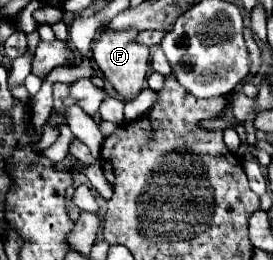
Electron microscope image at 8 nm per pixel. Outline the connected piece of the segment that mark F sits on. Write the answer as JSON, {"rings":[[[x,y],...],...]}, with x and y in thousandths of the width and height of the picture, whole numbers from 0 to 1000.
{"rings":[[[377,104],[355,135],[355,150],[341,158],[341,181],[333,181],[341,235],[355,242],[355,258],[385,288],[385,304],[414,327],[421,358],[451,388],[495,381],[516,358],[516,342],[531,335],[538,265],[546,265],[546,235],[553,235],[553,196],[502,165],[502,127],[509,127],[509,112],[421,119],[407,104]]]}

